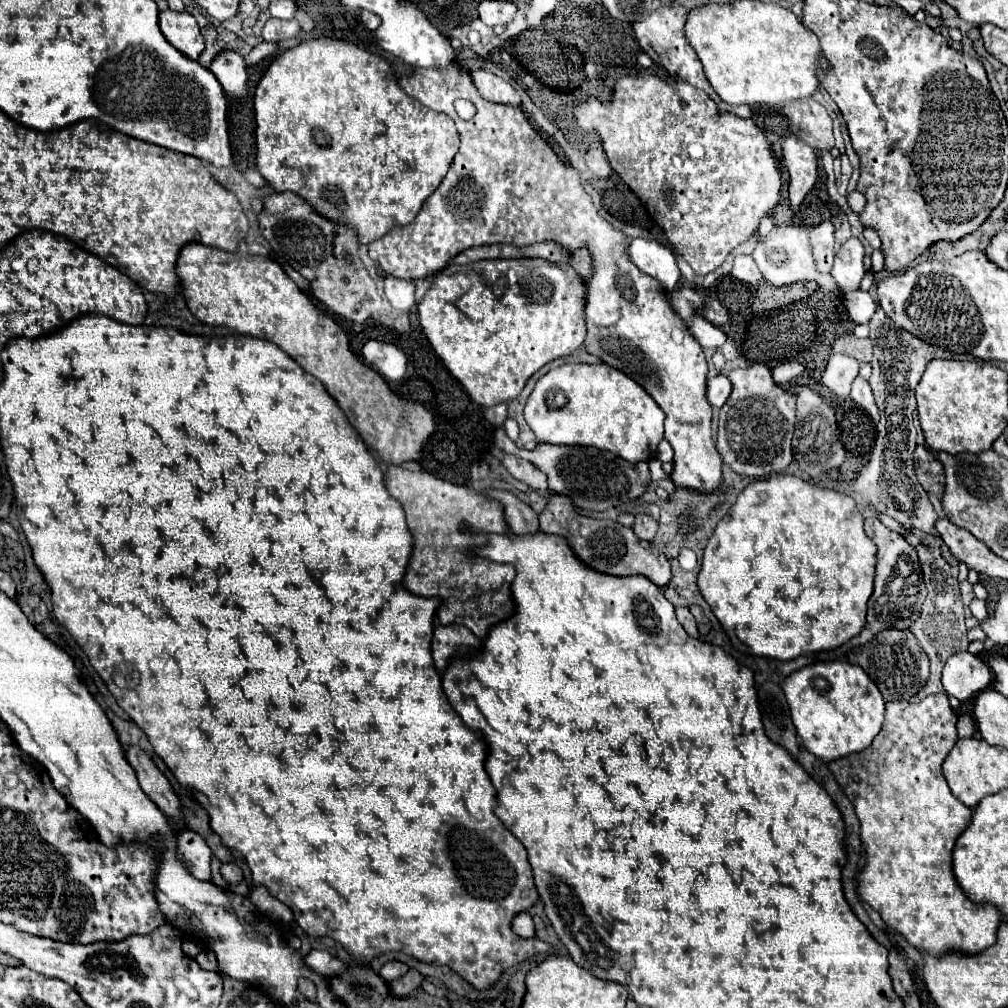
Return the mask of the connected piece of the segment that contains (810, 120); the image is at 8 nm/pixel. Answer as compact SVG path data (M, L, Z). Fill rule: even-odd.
M795 99L787 101L783 115L789 119L789 129L793 135L803 137L815 149L831 149L835 145L831 133L831 117L827 109L815 99Z

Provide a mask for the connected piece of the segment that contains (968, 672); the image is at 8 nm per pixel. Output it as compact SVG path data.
M969 651L955 653L951 659L947 659L947 663L943 667L943 687L945 687L945 693L957 697L959 701L975 697L975 693L983 691L989 685L989 681L991 681L991 669L987 667L987 663L979 655L971 655Z

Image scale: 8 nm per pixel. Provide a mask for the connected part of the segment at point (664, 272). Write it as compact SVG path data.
M631 239L631 261L647 275L655 277L667 291L673 291L679 281L679 267L671 249L655 239Z

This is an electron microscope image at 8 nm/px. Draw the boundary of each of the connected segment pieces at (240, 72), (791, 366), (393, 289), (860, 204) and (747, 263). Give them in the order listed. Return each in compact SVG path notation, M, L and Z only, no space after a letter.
M235 51L219 53L209 69L219 79L219 83L223 85L229 97L235 97L235 99L247 97L249 73L247 73L247 63L239 53Z
M785 361L772 369L772 377L777 384L789 383L805 370L798 361Z
M391 275L385 277L385 297L389 299L393 309L409 311L415 305L415 287L411 281L395 279Z
M851 191L851 193L847 195L847 203L849 203L851 211L859 215L859 213L863 211L863 207L865 207L865 197L863 197L863 193L859 193L859 191Z
M751 255L735 257L735 261L733 261L733 277L743 281L743 283L749 283L749 285L757 285L763 279L763 275L757 269L757 265L755 265Z

